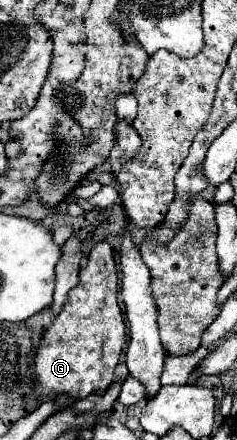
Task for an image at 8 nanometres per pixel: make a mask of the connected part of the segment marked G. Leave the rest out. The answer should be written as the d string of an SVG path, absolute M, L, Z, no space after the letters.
M107 240L95 244L87 264L79 272L79 284L69 292L69 300L45 330L35 356L37 394L67 394L69 398L85 398L91 392L105 392L115 380L115 366L127 342L125 320L117 302L119 274L113 250Z

